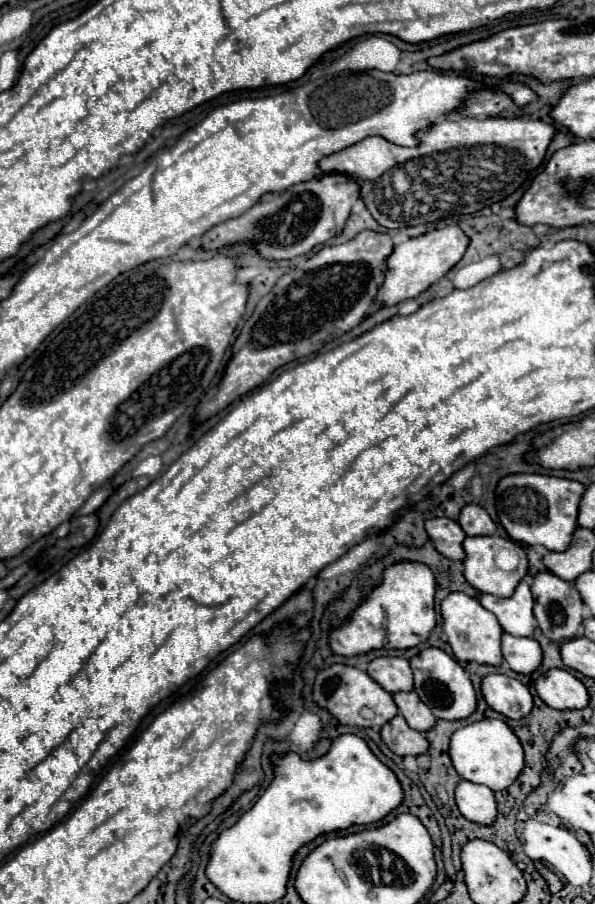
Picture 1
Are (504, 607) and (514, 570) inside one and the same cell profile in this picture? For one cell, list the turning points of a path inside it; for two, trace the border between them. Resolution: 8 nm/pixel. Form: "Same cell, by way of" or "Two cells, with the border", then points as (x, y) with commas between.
Two cells, with the border (481, 593), (493, 594), (500, 598), (509, 598), (514, 594), (518, 582), (527, 574), (529, 568), (526, 547)

